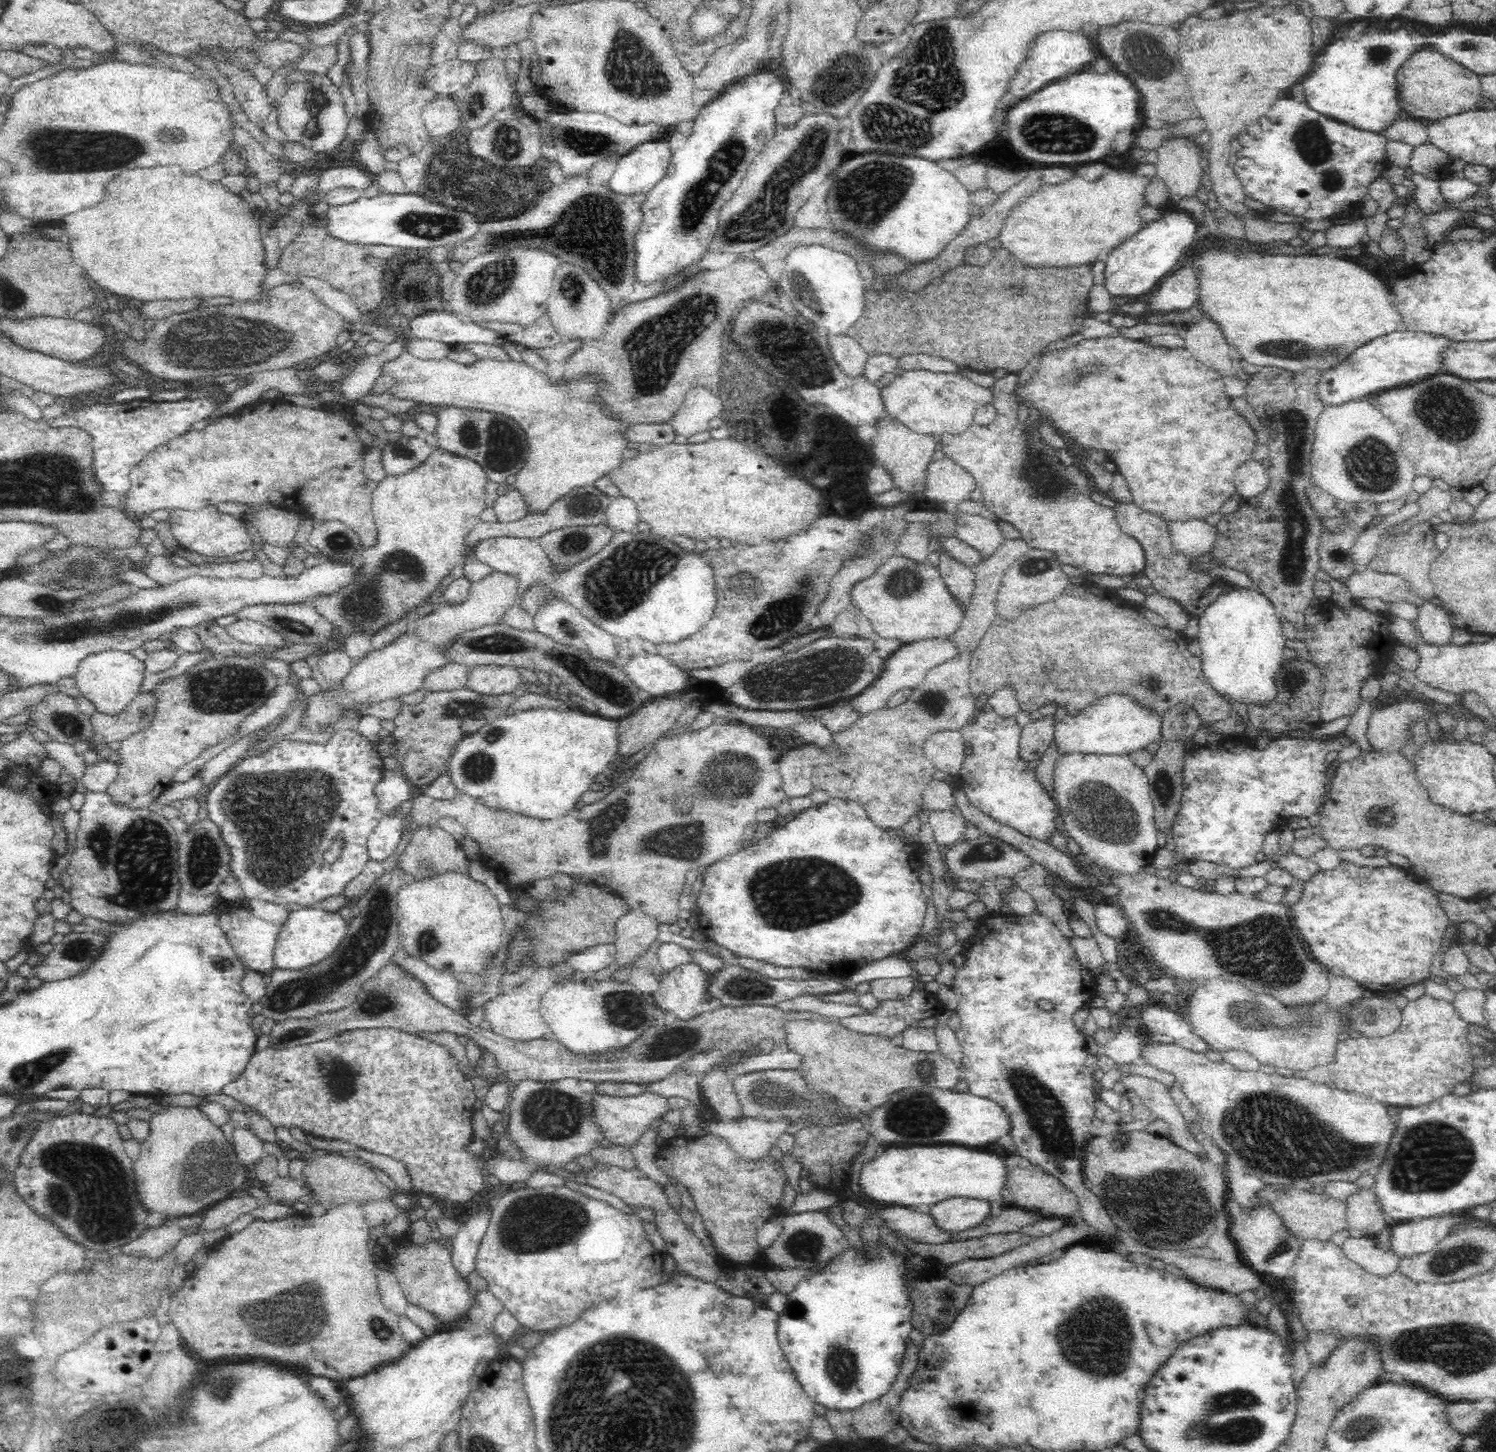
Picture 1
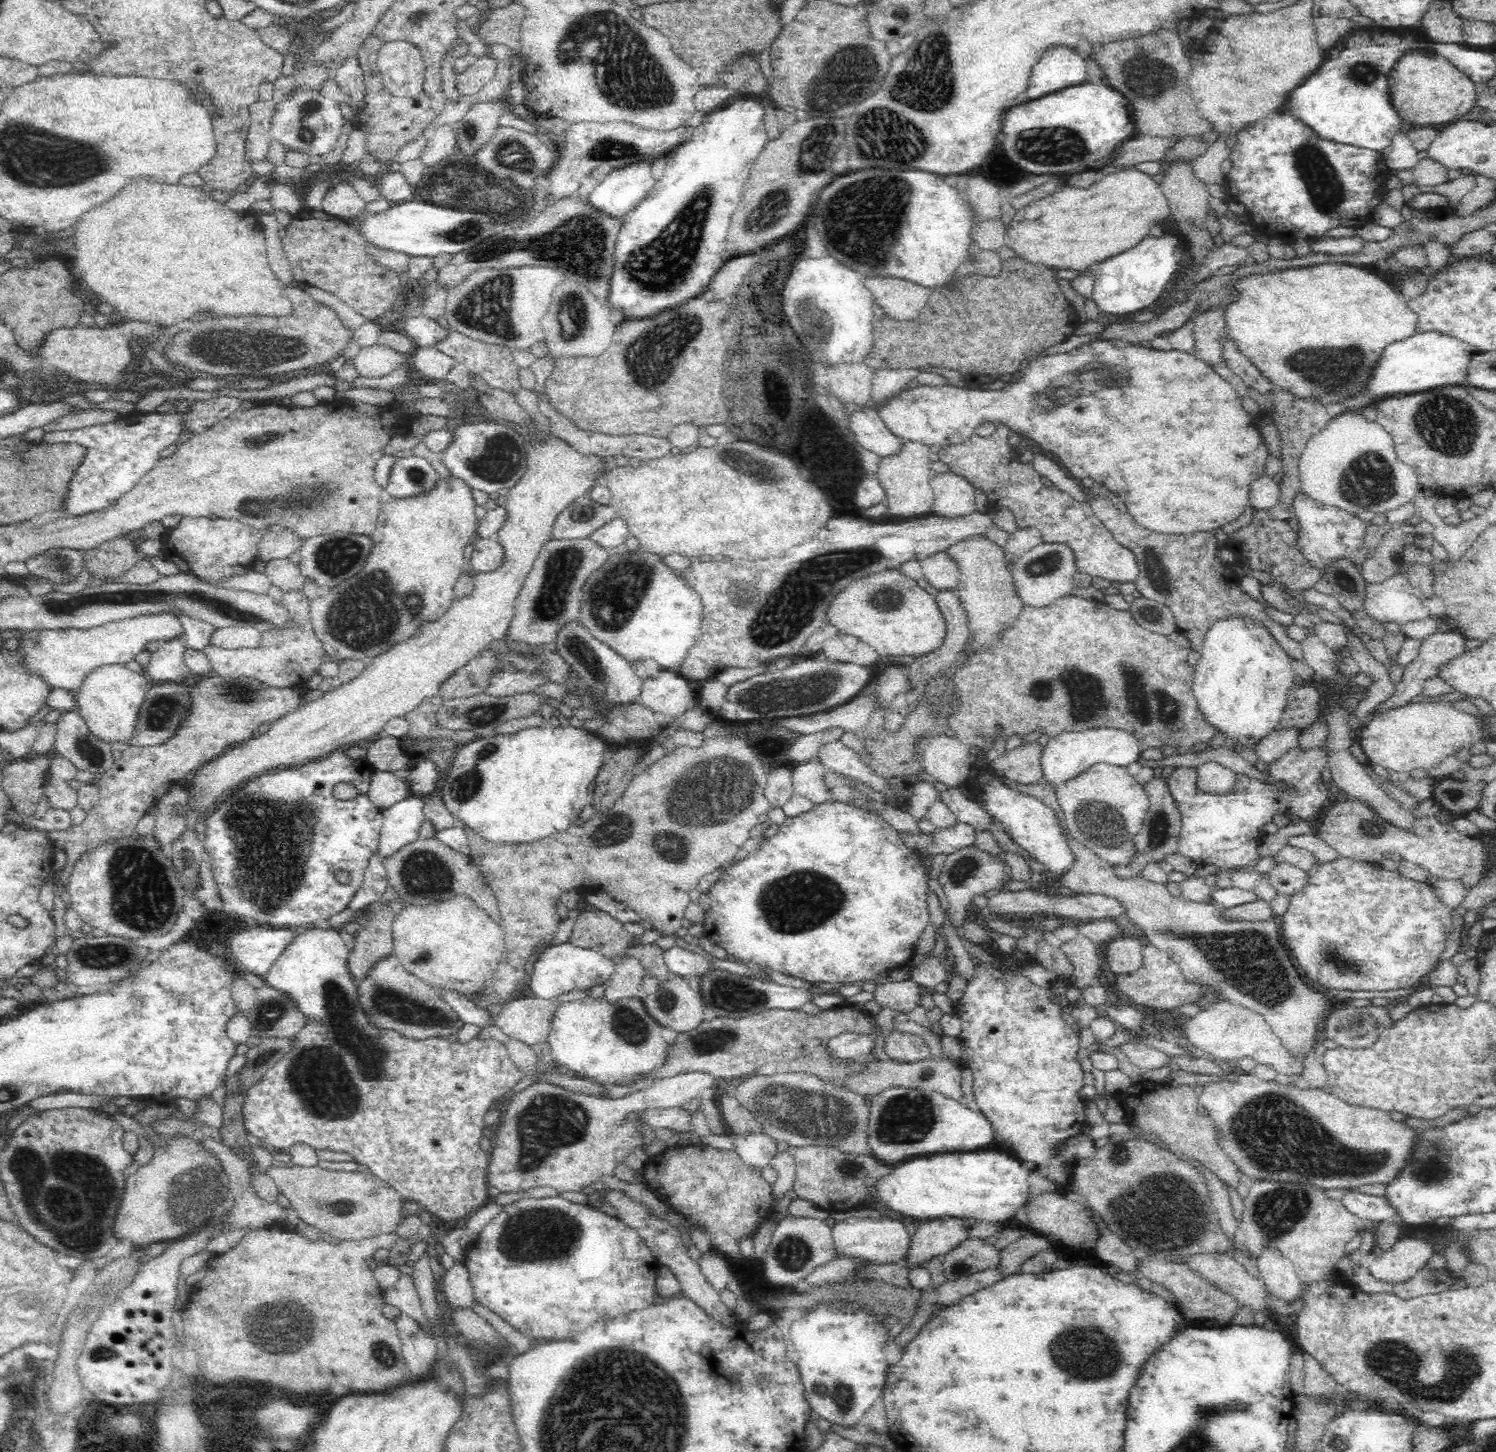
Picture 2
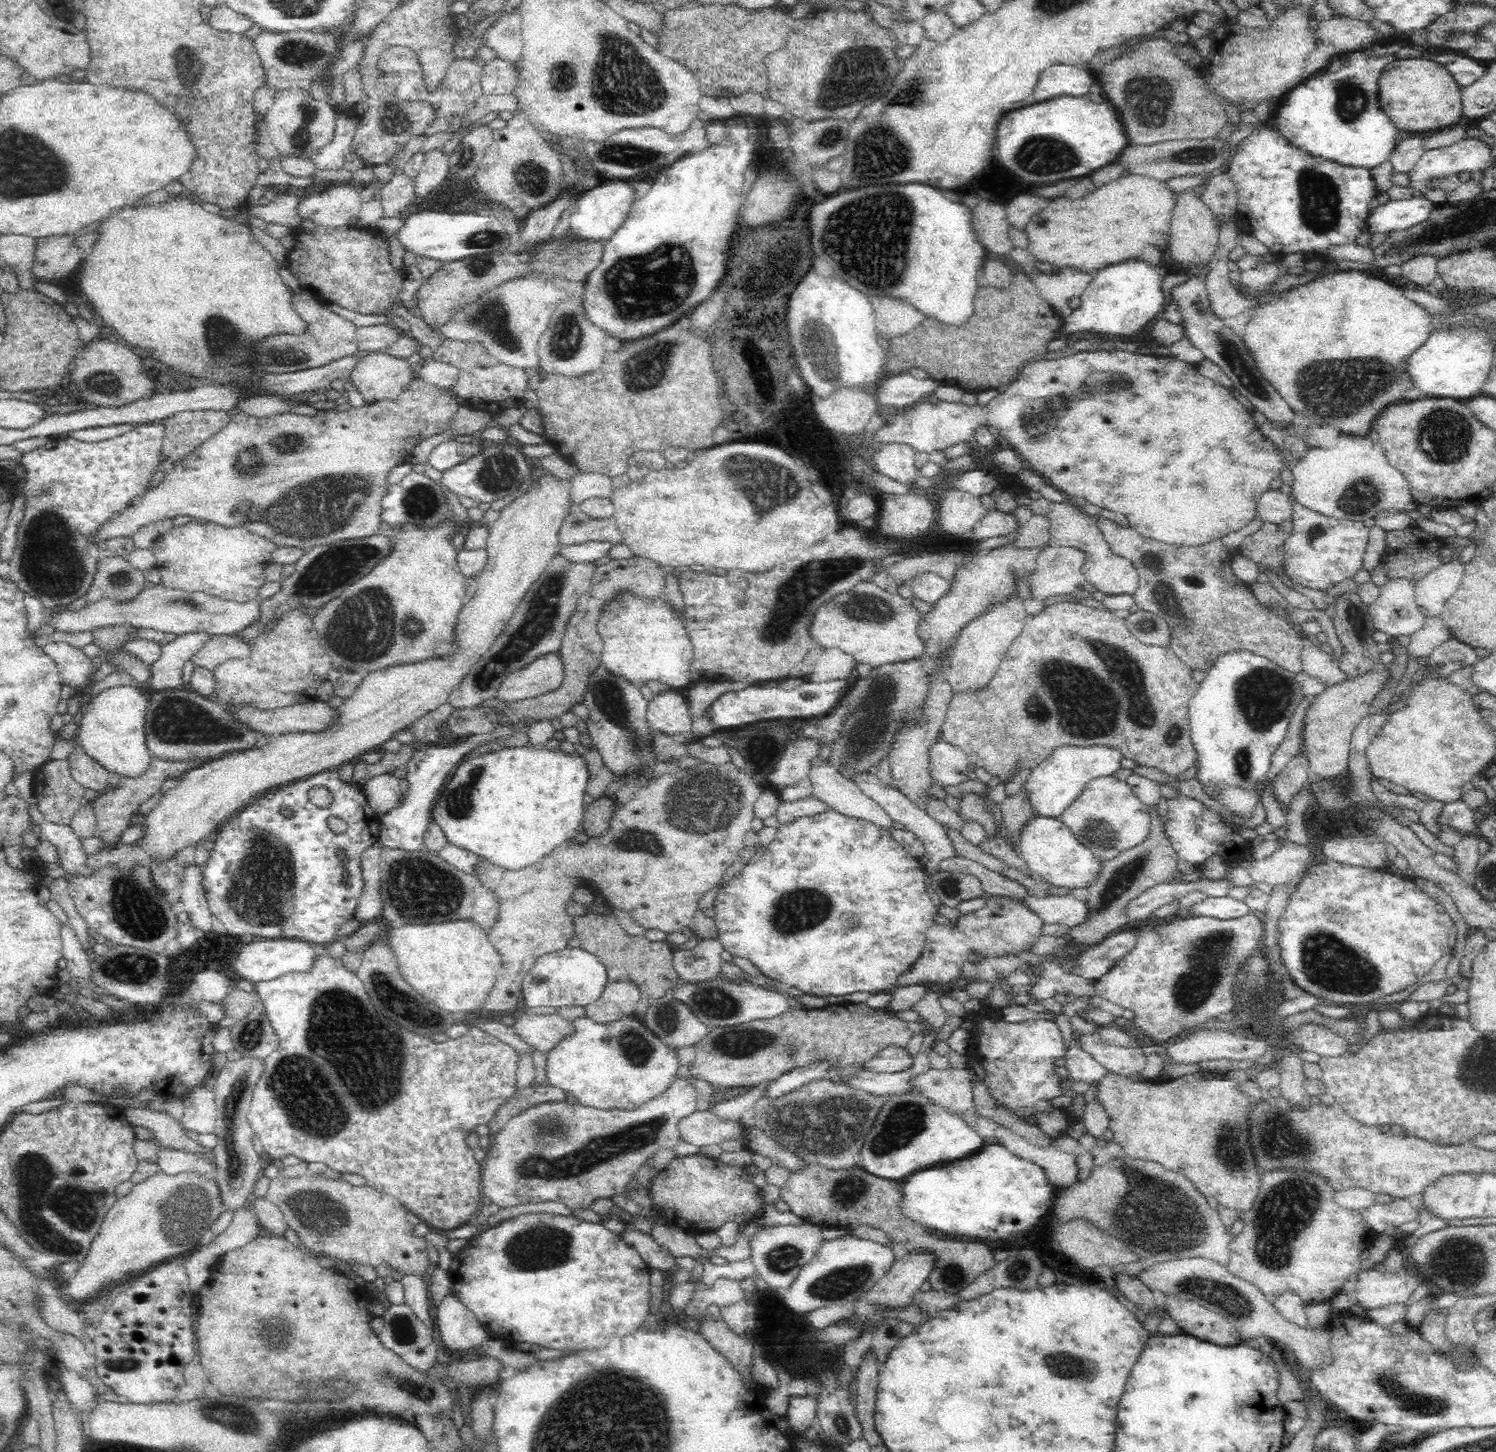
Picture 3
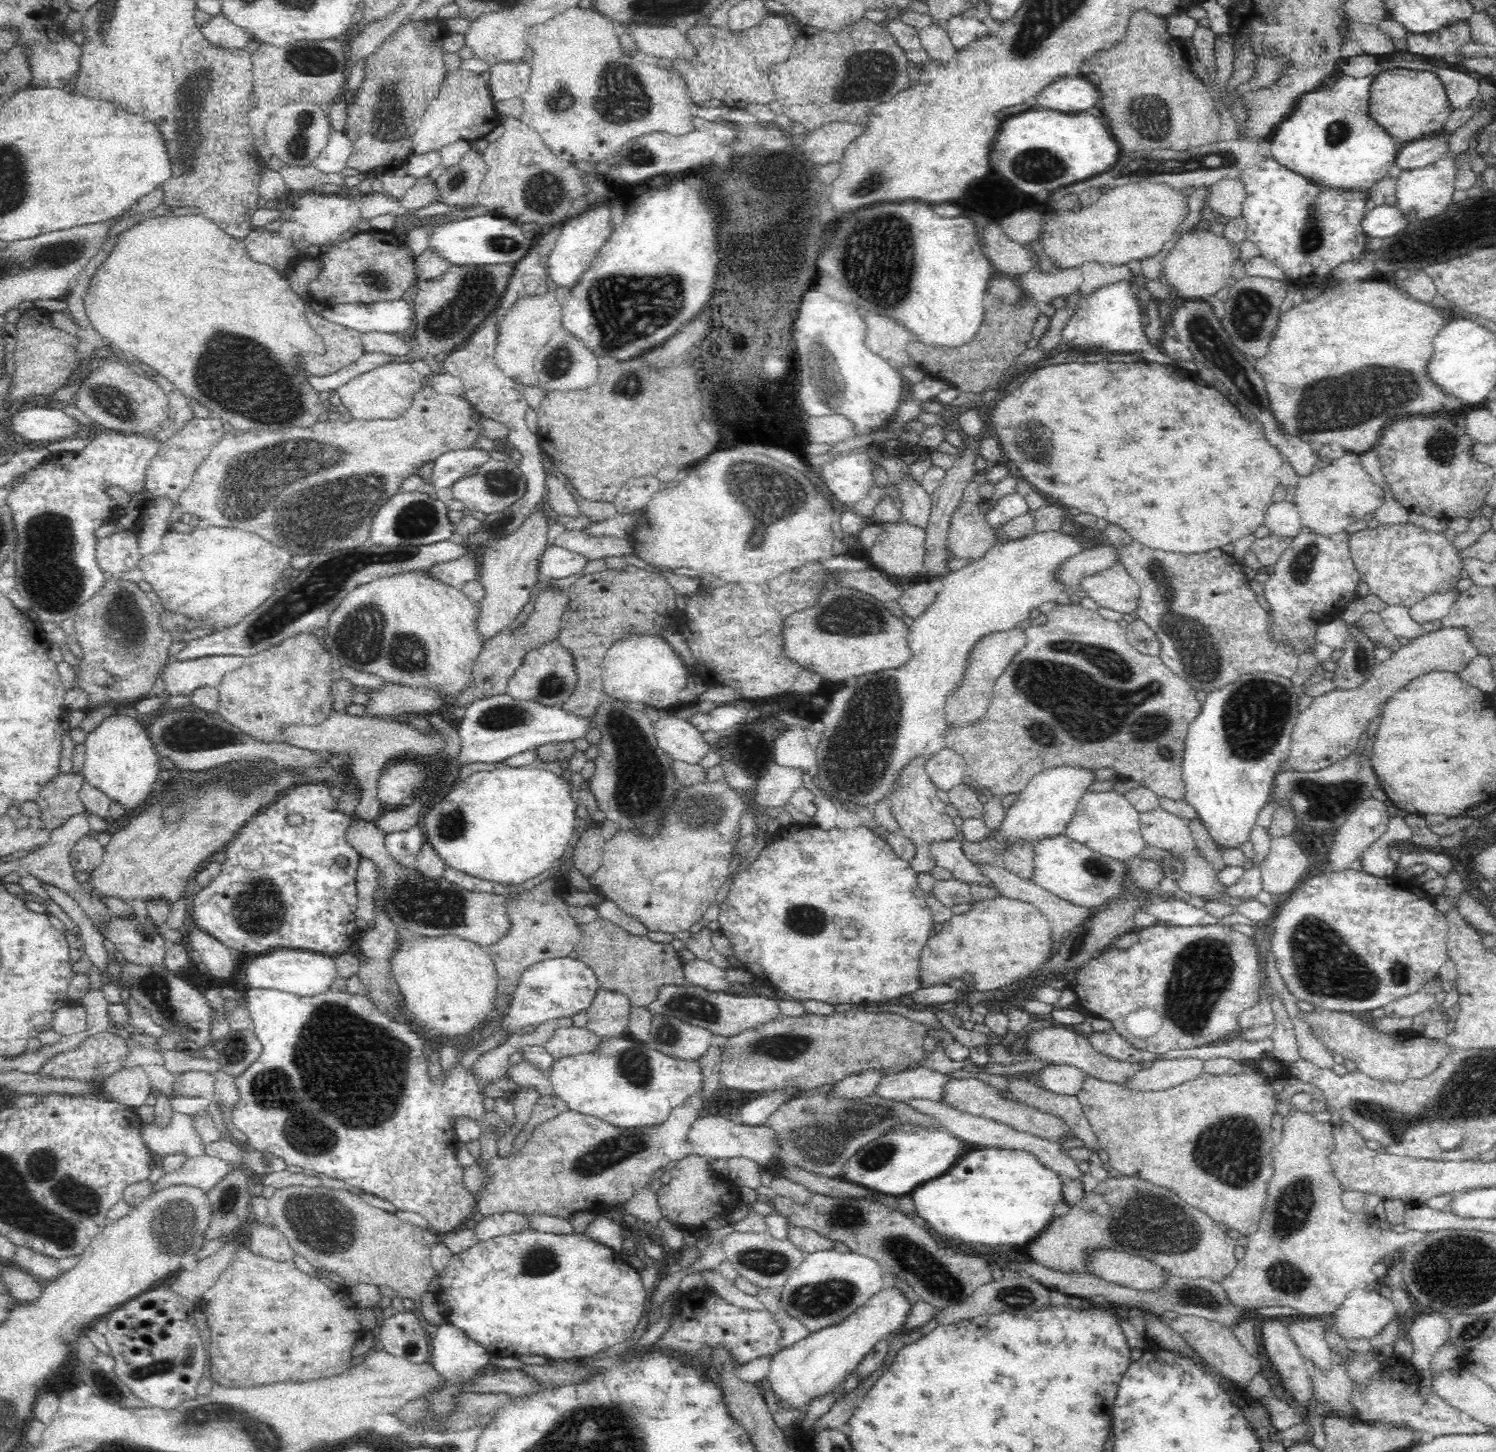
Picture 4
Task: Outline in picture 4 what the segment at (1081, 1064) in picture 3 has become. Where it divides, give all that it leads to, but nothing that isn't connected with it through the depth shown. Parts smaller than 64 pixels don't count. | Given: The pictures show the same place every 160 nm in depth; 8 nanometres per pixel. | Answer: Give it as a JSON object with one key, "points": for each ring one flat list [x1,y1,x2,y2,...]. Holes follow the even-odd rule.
{"points":[[1048,1064,1037,1072,1038,1086,1056,1094,1077,1095,1084,1086,1086,1075,1086,1071,1076,1065]]}

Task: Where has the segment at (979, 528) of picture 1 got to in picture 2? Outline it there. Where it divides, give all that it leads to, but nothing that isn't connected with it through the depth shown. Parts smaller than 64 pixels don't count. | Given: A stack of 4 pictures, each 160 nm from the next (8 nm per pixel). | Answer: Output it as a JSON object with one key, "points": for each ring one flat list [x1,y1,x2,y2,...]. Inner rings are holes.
{"points":[[986,533,973,534,946,551,958,561,960,580,956,587,962,599,962,607,968,611,969,632,974,633,971,645,973,655,976,650,984,648,984,644,992,644,993,638,999,635,1002,627,1018,616,1024,604,1016,594,1012,575,1004,564,1000,546,992,542]]}

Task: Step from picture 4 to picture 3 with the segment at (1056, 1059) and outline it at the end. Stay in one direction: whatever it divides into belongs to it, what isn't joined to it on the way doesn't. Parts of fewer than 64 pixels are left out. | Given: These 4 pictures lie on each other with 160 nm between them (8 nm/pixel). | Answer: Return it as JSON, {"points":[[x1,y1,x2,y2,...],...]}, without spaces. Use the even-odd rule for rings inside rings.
{"points":[[1082,1034,1080,1047,1088,1051,1092,1058,1106,1066,1108,1072,1130,1077,1131,1074,1140,1072,1146,1066,1147,1057,1142,1046,1120,1047,1101,1041,1095,1034]]}

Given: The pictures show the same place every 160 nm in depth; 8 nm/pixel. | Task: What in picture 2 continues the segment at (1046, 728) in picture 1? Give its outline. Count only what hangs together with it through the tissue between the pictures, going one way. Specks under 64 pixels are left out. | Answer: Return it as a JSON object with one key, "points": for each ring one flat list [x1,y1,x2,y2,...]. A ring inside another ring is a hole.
{"points":[[1024,742,1014,750,990,760,989,770,1020,783,1035,783,1042,778,1042,744]]}

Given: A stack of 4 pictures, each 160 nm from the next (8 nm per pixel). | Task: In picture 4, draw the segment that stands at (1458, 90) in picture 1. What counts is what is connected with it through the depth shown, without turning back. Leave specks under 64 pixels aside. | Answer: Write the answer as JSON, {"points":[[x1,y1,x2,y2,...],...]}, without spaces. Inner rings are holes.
{"points":[[1382,66,1371,84,1369,97,1368,111,1372,119,1376,119,1392,137,1396,137,1399,145,1424,139,1426,134,1444,128,1453,111,1442,79,1428,69]]}

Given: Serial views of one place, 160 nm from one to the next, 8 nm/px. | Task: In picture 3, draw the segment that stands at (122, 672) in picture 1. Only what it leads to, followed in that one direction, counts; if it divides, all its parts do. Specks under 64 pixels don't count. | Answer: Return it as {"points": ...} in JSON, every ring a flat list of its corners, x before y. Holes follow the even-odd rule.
{"points":[[112,685,100,690,96,696,88,698,86,704,81,706,77,717,79,729,76,733,80,745,86,749,88,755,98,759,108,772,122,775,139,775,148,764,150,754,145,743,145,721,149,708,148,694,134,685]]}

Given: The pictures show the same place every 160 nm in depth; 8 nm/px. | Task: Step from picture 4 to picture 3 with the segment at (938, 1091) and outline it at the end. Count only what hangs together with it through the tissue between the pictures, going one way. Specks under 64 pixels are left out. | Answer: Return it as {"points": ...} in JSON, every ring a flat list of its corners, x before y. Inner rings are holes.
{"points":[[922,1048,916,1054,914,1064,905,1071,895,1073,876,1072,862,1066,858,1072,854,1072,850,1076,850,1080,846,1084,860,1090,865,1090,872,1095,886,1097,890,1093,912,1091,913,1088,909,1086,909,1078,924,1072,928,1067,930,1067,930,1062,928,1062,928,1055,926,1056,926,1048]]}

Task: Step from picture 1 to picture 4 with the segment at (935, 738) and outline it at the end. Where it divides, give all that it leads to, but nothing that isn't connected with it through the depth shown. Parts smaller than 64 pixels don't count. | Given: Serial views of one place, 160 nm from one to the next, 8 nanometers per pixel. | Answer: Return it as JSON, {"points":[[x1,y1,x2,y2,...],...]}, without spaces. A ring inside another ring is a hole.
{"points":[[946,746,926,758,925,769,932,784,946,792,962,784,967,774,964,757]]}

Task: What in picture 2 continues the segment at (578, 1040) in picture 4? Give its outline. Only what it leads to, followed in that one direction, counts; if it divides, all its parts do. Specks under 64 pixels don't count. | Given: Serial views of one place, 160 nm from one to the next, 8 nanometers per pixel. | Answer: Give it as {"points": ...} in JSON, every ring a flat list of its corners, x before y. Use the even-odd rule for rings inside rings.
{"points":[[530,994,516,995,502,1004,494,1025,510,1039,528,1046,547,1042,550,1019,556,1003]]}

